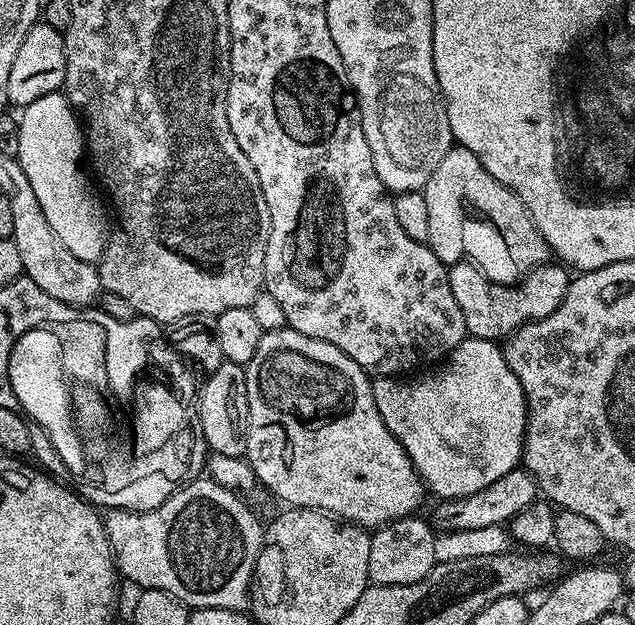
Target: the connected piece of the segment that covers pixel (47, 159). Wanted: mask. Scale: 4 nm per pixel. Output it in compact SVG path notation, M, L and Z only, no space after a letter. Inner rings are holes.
M57 92L42 96L34 100L34 104L23 107L18 121L20 131L16 159L22 164L22 172L26 172L26 180L30 180L30 188L34 188L34 196L38 196L38 204L42 207L42 213L46 215L46 221L50 223L50 228L54 228L54 236L58 236L58 240L62 240L62 244L66 244L66 248L70 248L70 252L78 256L78 260L99 263L100 257L104 254L104 245L108 242L110 214L106 209L105 199L92 191L93 179L86 169L86 143L81 119L63 93Z

